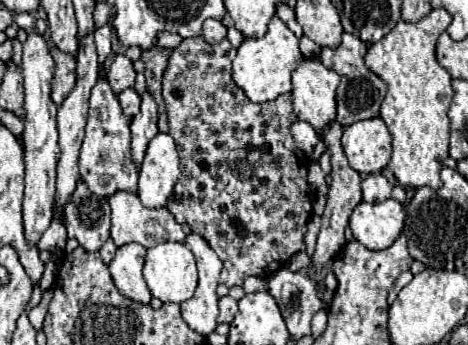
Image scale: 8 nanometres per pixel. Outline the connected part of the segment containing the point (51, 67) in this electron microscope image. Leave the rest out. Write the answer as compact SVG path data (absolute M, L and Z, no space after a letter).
M29 33L29 39L23 43L23 79L25 79L25 131L23 131L23 159L25 159L25 197L23 197L23 227L25 239L29 245L37 245L45 229L53 219L53 195L55 195L55 167L59 159L59 145L57 145L57 105L51 101L51 77L55 71L55 61L43 41L41 35Z

